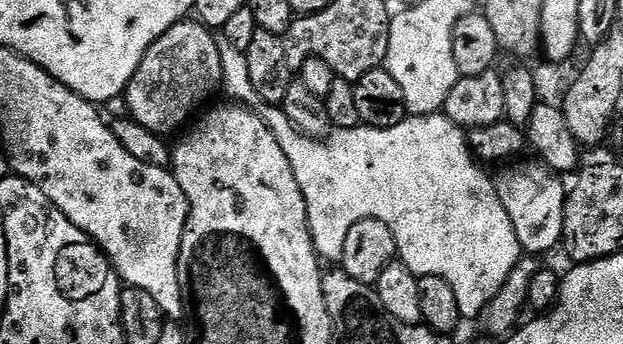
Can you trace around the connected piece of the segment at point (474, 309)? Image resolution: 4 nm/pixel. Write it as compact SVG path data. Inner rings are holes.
M263 106L260 114L262 120L268 125L270 132L276 137L276 141L280 141L280 149L284 149L284 157L288 157L288 165L292 165L292 173L300 185L302 196L306 202L306 216L310 222L310 236L314 242L314 250L318 252L323 260L341 260L344 241L348 237L348 229L352 229L352 225L356 225L365 219L379 219L384 221L384 225L388 225L388 229L392 229L394 240L398 246L397 258L403 265L413 275L419 277L431 275L432 277L440 277L444 281L448 281L448 285L452 285L452 293L456 293L456 305L458 306L459 316L463 320L477 320L481 316L483 309L488 305L488 301L492 301L492 297L496 297L496 293L500 293L504 281L508 281L508 273L512 273L512 269L516 269L518 260L523 258L524 250L520 241L517 240L516 229L513 228L507 210L501 204L495 180L493 178L490 180L482 172L484 170L483 164L474 158L474 152L470 150L467 132L463 128L457 127L444 113L410 115L400 125L392 125L388 129L365 125L356 128L334 129L331 130L324 141L310 139L307 135L302 135L298 132L292 125L292 121L288 121L288 117L282 112L281 106Z

